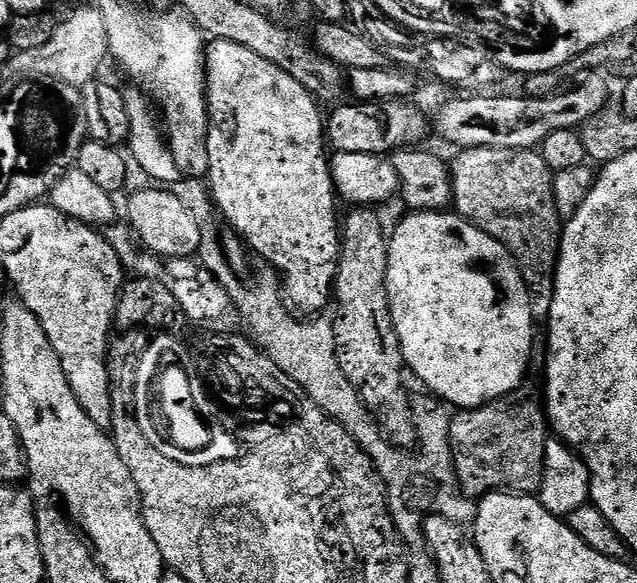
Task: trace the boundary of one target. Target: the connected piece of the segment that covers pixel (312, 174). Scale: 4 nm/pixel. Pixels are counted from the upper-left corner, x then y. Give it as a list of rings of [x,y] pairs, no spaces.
[[[217,38],[208,41],[205,46],[205,65],[207,67],[207,147],[209,148],[207,178],[209,179],[209,193],[214,205],[224,219],[227,217],[240,230],[238,233],[245,239],[246,245],[252,251],[255,249],[264,263],[275,265],[280,270],[283,276],[282,293],[285,295],[286,301],[296,311],[304,310],[304,315],[318,315],[325,311],[323,309],[326,308],[327,301],[330,303],[333,298],[333,287],[339,267],[341,218],[335,215],[337,193],[334,180],[331,179],[331,164],[328,155],[323,155],[323,146],[325,150],[325,118],[322,113],[319,115],[319,106],[315,103],[316,95],[312,91],[306,90],[296,78],[289,76],[289,72],[285,72],[281,68],[277,68],[277,64],[265,60],[265,56],[257,56],[257,52],[253,52],[233,40]]]

